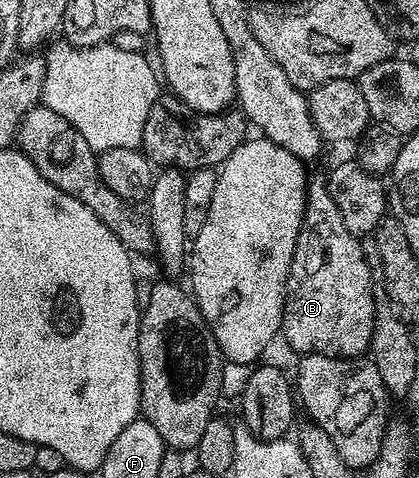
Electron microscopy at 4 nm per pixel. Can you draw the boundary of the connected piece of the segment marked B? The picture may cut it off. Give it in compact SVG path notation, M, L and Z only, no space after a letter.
M324 175L317 176L308 181L305 190L305 213L303 214L303 222L299 230L299 238L295 242L295 254L291 258L291 270L289 277L285 283L285 309L283 310L283 318L281 319L280 335L285 336L285 340L291 347L297 351L297 354L323 354L324 356L339 356L342 358L361 358L369 352L369 339L373 337L373 327L375 326L375 314L377 307L373 301L373 291L371 290L371 270L367 270L367 258L361 249L361 241L355 234L351 234L351 230L347 230L347 226L343 223L343 214L339 214L339 206L335 206L335 198L331 198L331 190L329 189L326 177Z

